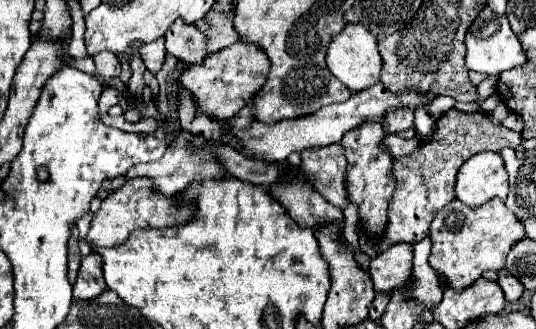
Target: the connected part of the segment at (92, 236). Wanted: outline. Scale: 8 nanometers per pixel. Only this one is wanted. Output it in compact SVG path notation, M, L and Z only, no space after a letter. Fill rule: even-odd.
M133 178L133 180L127 180L119 190L111 192L101 202L101 208L93 214L91 228L85 236L85 240L87 240L89 246L115 246L115 244L119 246L135 230L177 226L177 224L189 220L191 216L193 216L193 206L189 206L189 204L179 204L177 206L173 202L173 198L157 194L149 180Z

